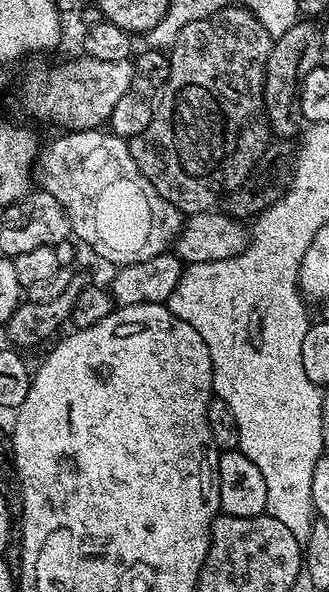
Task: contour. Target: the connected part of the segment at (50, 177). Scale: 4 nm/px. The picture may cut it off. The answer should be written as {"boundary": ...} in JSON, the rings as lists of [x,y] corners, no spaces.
{"boundary":[[[108,129],[90,131],[68,131],[60,133],[48,148],[38,155],[38,183],[43,191],[50,193],[62,209],[66,209],[72,226],[72,235],[80,238],[94,254],[108,263],[116,263],[117,268],[150,261],[150,257],[165,254],[173,246],[180,234],[185,216],[138,169],[128,148],[129,140],[120,139]]]}

